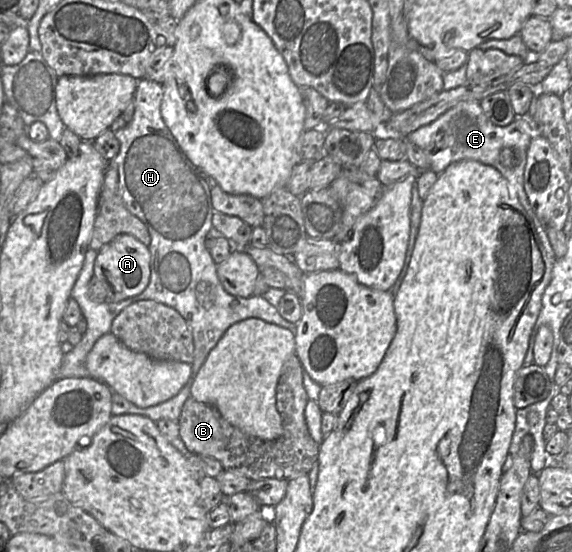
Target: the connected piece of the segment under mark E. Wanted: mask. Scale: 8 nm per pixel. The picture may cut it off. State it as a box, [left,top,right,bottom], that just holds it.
[407,100,537,218]

